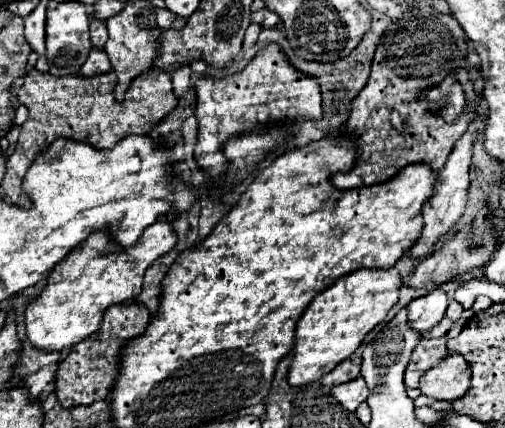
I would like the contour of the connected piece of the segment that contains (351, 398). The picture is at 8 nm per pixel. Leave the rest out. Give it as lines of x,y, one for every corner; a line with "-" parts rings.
359,376
351,382
339,384
331,388
331,394
341,402
341,406
345,406
349,412
355,412
355,408
367,400
369,396
369,388
365,384
365,380

